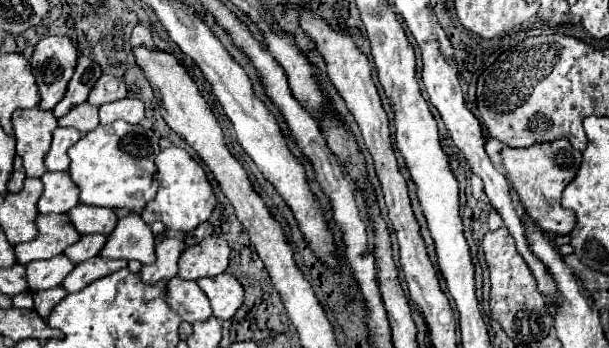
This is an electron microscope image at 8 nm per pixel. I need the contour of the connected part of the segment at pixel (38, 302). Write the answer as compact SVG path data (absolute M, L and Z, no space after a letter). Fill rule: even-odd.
M52 287L46 291L36 291L34 293L34 309L38 311L40 317L48 317L52 307L66 295L66 291L62 287Z

